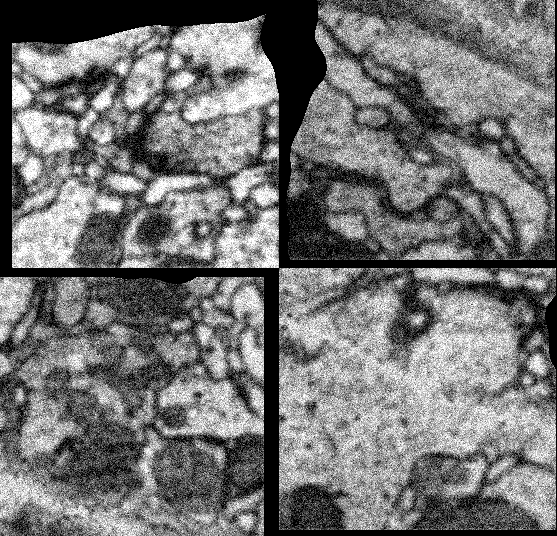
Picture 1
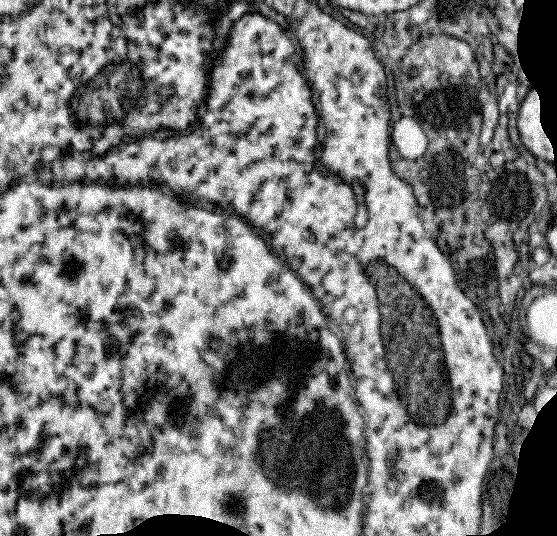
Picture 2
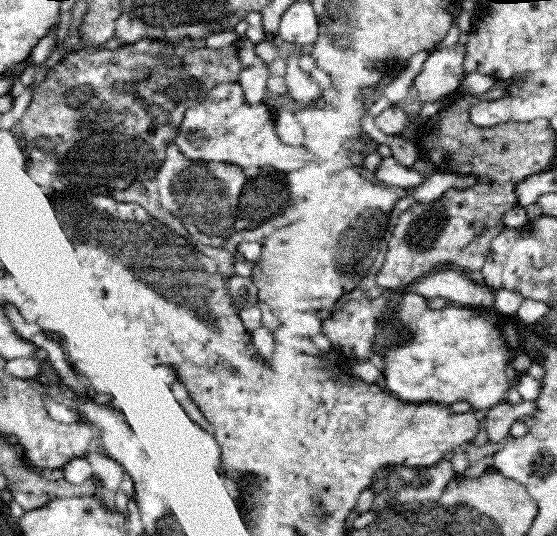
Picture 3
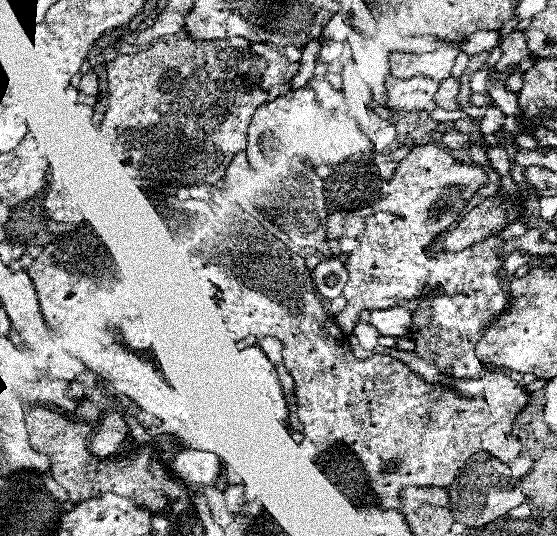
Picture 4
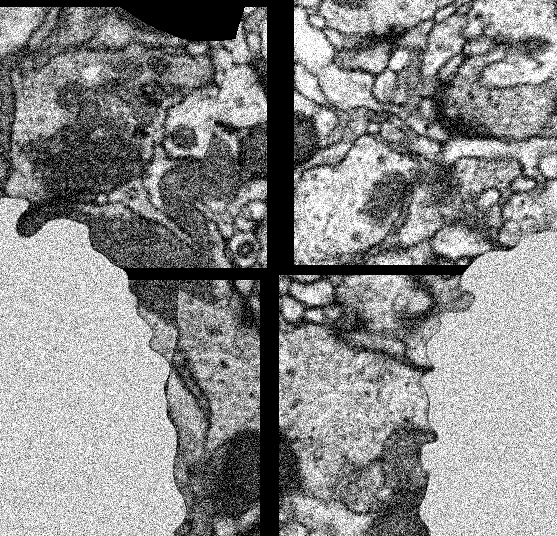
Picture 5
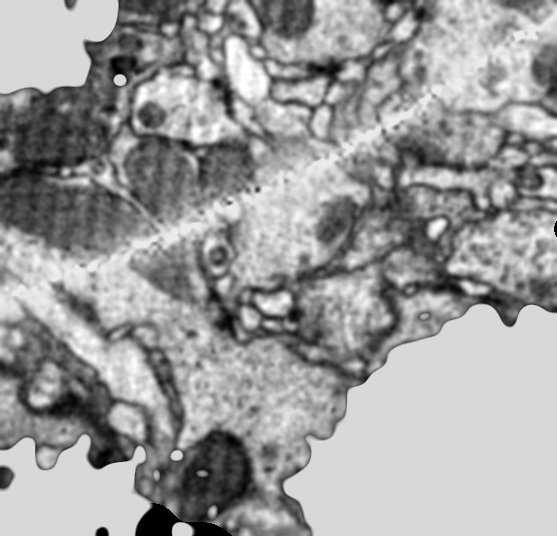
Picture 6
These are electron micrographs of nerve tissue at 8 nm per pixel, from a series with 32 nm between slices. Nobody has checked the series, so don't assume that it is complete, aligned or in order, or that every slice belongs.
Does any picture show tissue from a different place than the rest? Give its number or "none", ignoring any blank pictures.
2

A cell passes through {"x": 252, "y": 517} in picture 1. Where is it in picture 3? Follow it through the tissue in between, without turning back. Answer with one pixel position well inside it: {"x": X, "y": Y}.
{"x": 251, "y": 252}

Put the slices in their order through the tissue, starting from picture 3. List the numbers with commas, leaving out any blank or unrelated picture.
3, 1, 5, 6, 4

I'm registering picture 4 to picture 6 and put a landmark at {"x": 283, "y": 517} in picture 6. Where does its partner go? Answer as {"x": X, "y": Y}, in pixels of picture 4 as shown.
{"x": 402, "y": 533}

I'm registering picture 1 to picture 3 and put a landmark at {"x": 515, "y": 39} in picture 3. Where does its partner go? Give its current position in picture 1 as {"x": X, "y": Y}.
{"x": 222, "y": 28}

